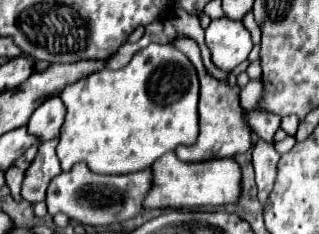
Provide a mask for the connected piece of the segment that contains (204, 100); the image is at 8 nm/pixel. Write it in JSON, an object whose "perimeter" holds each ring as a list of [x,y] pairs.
{"perimeter":[[[177,37],[173,43],[179,51],[183,51],[189,61],[195,65],[199,83],[201,83],[201,93],[199,93],[199,139],[189,145],[189,147],[177,147],[175,153],[181,161],[185,163],[201,163],[201,161],[211,161],[211,159],[225,159],[225,157],[235,157],[237,153],[245,153],[251,149],[251,129],[243,119],[243,109],[239,105],[239,87],[231,87],[229,83],[221,83],[207,75],[199,47],[193,39],[189,37]]]}

